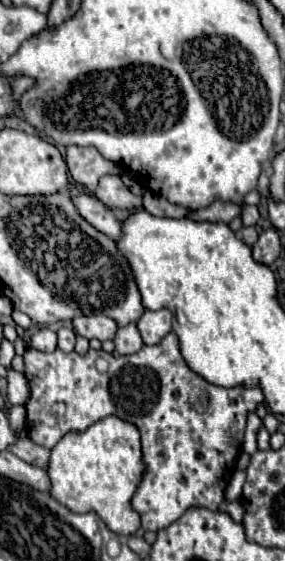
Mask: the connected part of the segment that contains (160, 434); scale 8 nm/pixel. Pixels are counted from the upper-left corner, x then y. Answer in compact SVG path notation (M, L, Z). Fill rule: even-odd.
M170 332L160 344L142 346L140 352L130 356L114 358L104 350L92 348L86 356L80 356L78 352L66 354L62 350L46 354L30 348L24 354L24 362L26 378L30 382L30 400L26 402L26 430L36 444L50 450L68 432L82 432L112 414L126 422L132 422L140 430L146 474L142 476L142 482L132 498L132 508L140 514L144 530L164 530L166 526L170 526L170 522L176 522L188 508L194 506L208 510L220 508L224 500L224 490L236 470L236 460L242 452L248 414L264 402L260 388L220 388L208 384L184 362L180 354L180 342L174 332ZM98 358L108 360L108 370L104 374L96 370Z

